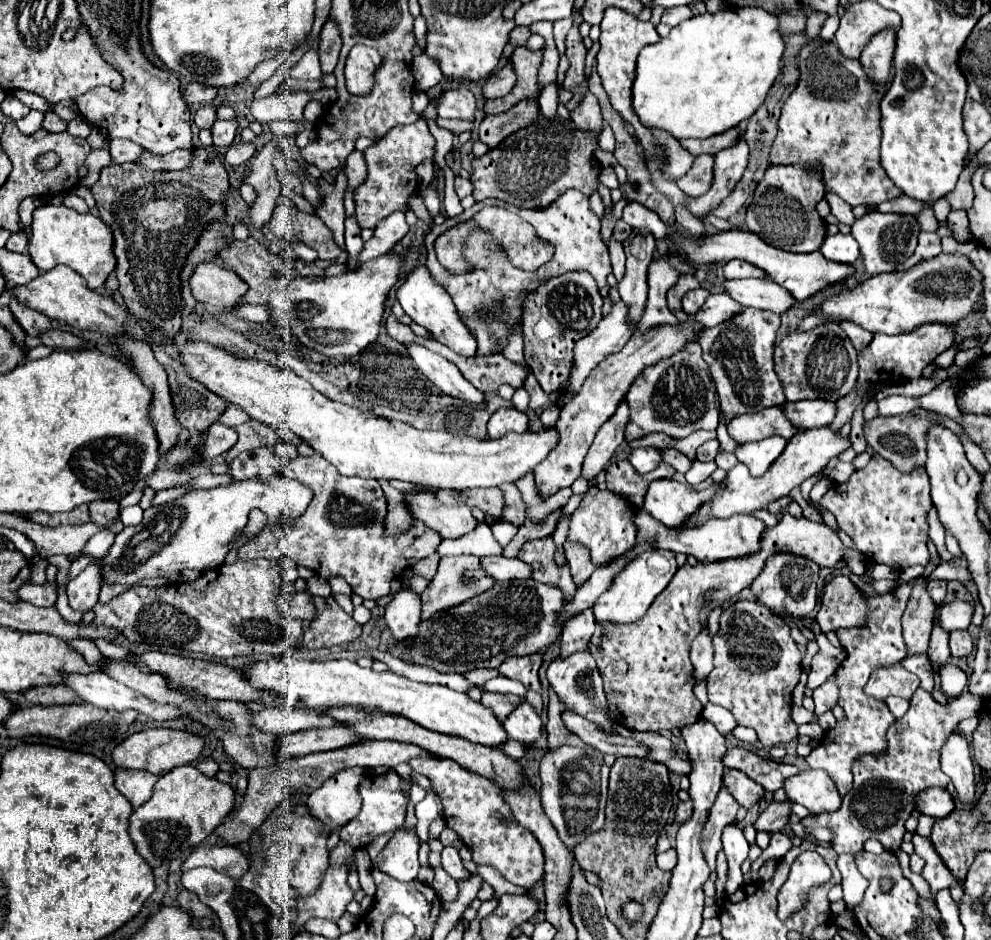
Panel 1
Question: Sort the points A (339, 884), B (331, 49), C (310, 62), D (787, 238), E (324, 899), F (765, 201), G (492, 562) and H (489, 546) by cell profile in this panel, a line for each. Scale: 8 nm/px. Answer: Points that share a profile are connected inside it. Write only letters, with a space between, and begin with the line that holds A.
A E
B
C
D F
G
H

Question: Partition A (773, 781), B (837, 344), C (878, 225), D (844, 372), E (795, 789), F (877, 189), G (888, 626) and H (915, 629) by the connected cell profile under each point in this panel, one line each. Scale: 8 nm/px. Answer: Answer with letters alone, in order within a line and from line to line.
A
B D
C
E
F
G
H

